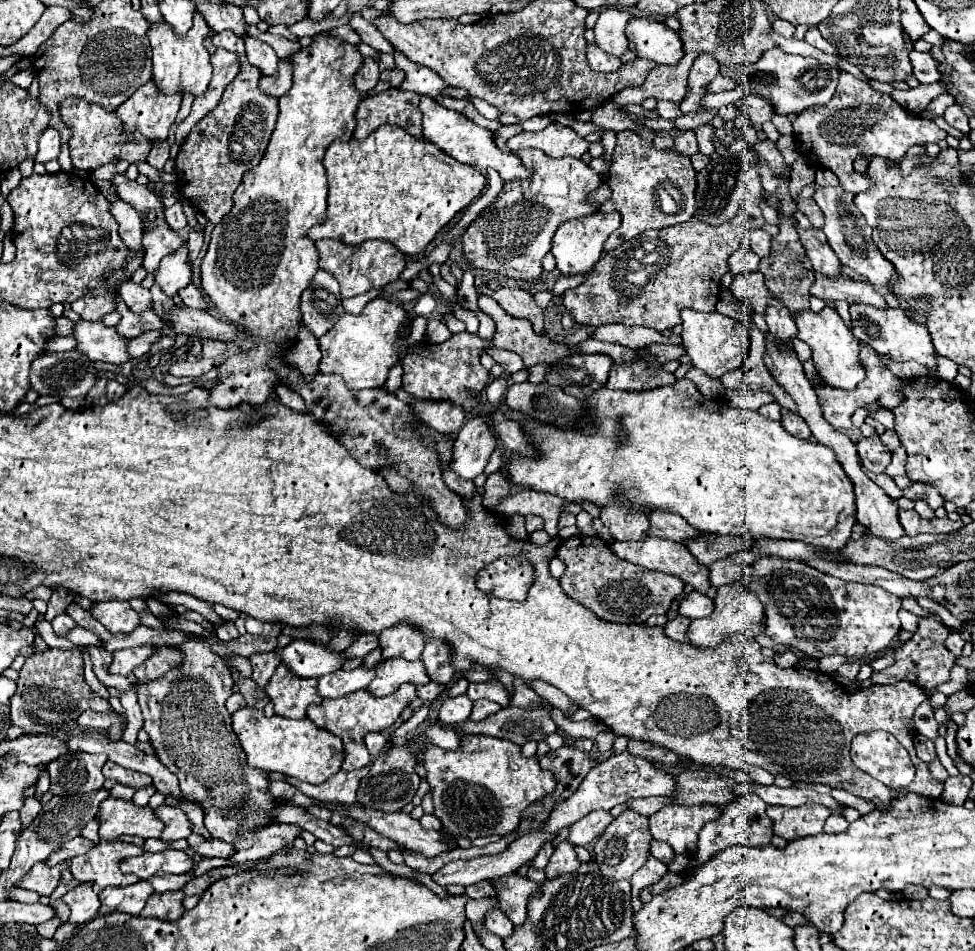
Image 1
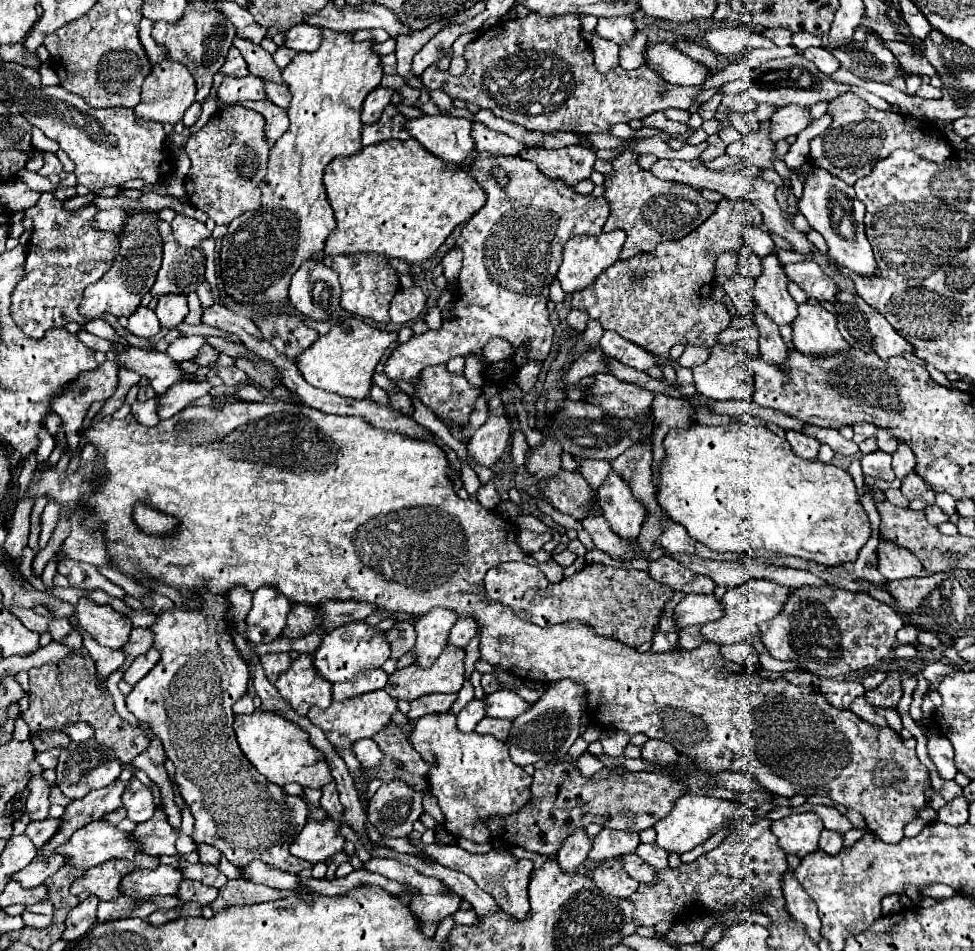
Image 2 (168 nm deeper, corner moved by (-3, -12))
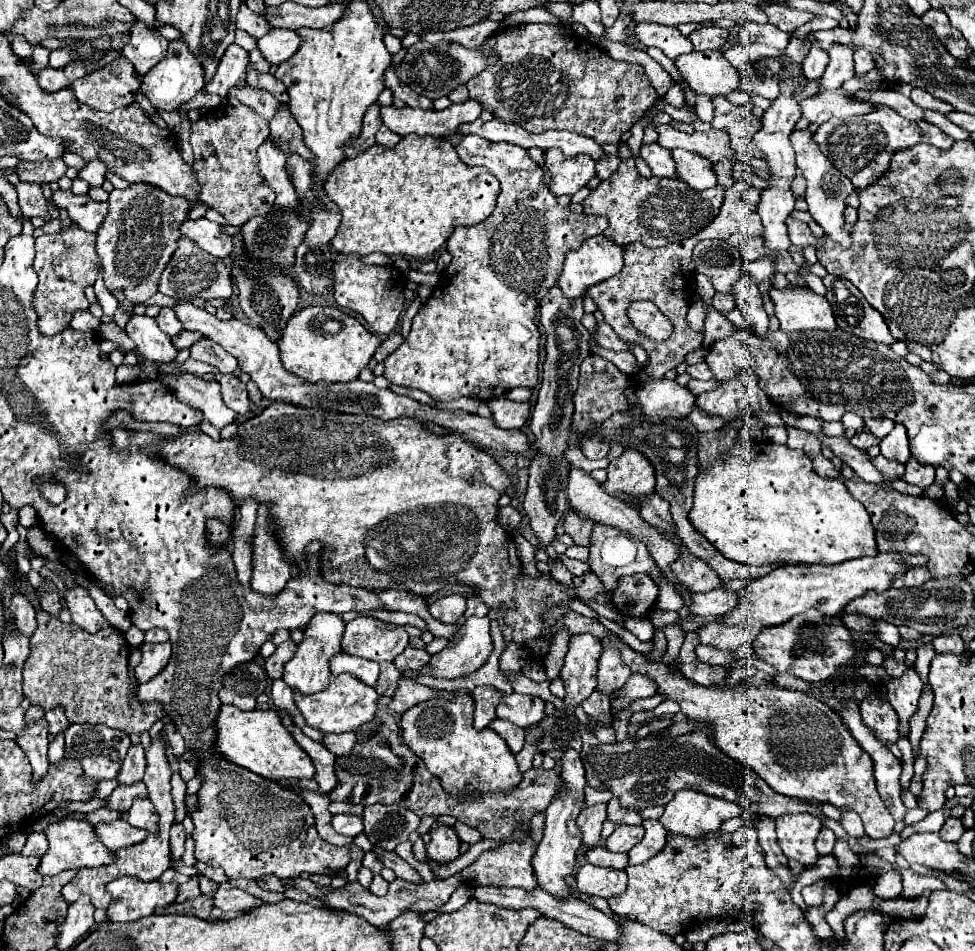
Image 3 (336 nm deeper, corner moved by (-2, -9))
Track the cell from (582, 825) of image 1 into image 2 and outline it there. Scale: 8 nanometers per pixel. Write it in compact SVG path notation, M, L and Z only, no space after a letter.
M603 828L597 836L591 838L591 850L589 850L589 860L595 862L603 862L615 856L623 856L623 854L631 854L637 850L639 842L639 834L631 832L631 830L611 830L611 828Z

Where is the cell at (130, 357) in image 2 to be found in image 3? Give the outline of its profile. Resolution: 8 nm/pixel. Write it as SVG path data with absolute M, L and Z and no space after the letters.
M190 373L164 375L160 381L178 397L178 401L202 411L204 421L208 421L218 431L234 423L238 417L232 409L224 405L218 381L204 381Z

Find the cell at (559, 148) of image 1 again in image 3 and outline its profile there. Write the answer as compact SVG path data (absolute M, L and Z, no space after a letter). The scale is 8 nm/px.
M548 149L546 151L546 165L552 173L552 185L550 191L554 195L574 195L578 189L586 187L588 181L596 175L592 157L588 155L576 155L566 157L560 149Z

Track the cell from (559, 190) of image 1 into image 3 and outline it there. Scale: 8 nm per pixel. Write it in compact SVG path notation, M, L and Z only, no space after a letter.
M466 135L456 149L466 165L484 165L500 181L498 203L486 221L474 227L458 227L450 235L448 251L452 253L452 261L440 277L440 293L430 295L412 319L412 331L406 341L384 359L384 377L394 385L420 389L434 401L460 397L490 401L516 387L538 387L540 331L534 321L538 303L550 287L556 285L566 253L578 249L586 239L600 235L608 227L608 221L596 215L574 215L570 209L560 207L556 197L542 183L544 171L530 159L524 147Z

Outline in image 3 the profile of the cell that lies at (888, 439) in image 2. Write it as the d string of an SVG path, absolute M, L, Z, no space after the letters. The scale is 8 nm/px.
M872 417L872 419L864 419L864 425L880 439L884 439L884 435L894 427L894 421L892 419L886 419L886 417Z

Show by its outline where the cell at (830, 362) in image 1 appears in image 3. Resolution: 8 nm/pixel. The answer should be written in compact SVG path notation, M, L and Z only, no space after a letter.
M804 285L788 289L770 289L770 301L774 303L774 315L780 321L782 331L806 331L806 329L836 329L830 303L806 289Z

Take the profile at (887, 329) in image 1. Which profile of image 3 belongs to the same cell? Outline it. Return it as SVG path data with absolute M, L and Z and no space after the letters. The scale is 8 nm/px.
M836 277L832 291L826 289L826 299L832 305L836 323L842 331L884 345L892 345L896 341L882 315L864 299L864 295L860 295L860 291L856 291L852 283Z

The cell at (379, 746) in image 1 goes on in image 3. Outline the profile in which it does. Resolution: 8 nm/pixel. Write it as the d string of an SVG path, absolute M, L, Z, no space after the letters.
M324 733L322 735L322 745L334 755L348 755L354 743L356 743L354 733Z

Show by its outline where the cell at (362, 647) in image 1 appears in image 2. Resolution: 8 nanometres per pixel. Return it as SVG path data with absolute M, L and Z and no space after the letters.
M395 622L395 626L391 630L387 630L385 634L387 634L385 638L391 646L391 660L397 660L403 654L407 654L409 646L413 644L415 630L413 630L411 622Z

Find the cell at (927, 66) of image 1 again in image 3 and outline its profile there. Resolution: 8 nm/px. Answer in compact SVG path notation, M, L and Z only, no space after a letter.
M912 89L910 99L912 99L920 109L924 109L924 111L930 109L930 111L938 111L938 113L942 113L942 115L948 115L948 113L952 111L952 107L950 107L948 103L934 99L934 97L932 97L930 93L926 93L924 89Z

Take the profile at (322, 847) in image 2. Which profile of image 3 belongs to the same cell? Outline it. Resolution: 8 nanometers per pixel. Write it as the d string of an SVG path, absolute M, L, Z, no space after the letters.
M334 815L332 817L332 827L342 833L342 835L348 835L348 837L356 837L364 831L364 825L362 825L362 817L358 815Z

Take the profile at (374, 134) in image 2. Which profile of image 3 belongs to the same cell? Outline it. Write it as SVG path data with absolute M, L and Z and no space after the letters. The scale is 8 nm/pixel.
M382 125L382 127L378 129L378 133L376 133L376 143L378 143L378 145L394 147L398 141L400 141L400 135L396 135L396 133L388 131L388 127L384 127L384 125Z

